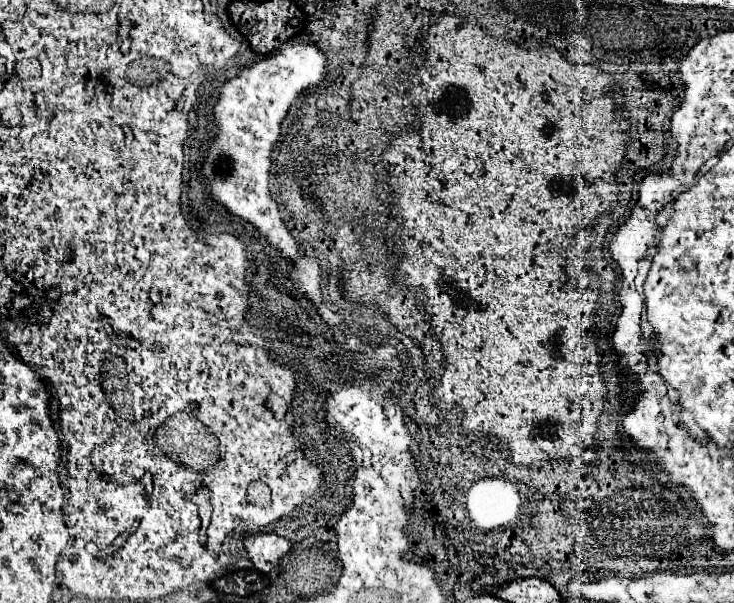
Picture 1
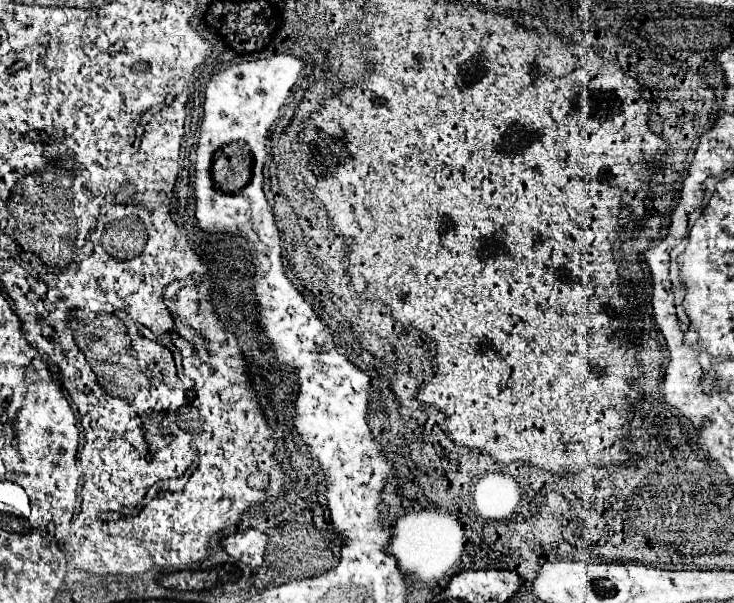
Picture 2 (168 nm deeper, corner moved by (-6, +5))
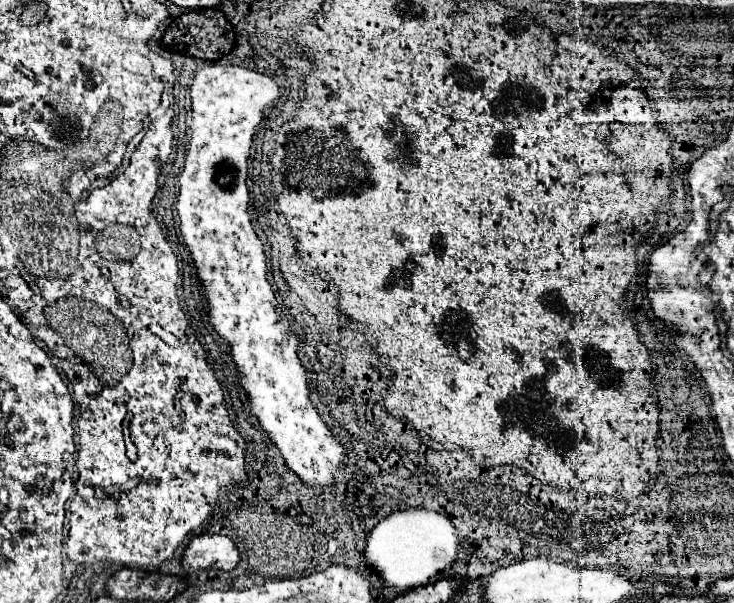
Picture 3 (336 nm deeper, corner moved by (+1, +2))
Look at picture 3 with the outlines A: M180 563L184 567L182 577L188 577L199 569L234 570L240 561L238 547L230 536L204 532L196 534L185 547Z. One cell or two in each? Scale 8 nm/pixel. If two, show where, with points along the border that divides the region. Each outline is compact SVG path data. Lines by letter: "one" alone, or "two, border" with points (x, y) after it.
A: one

